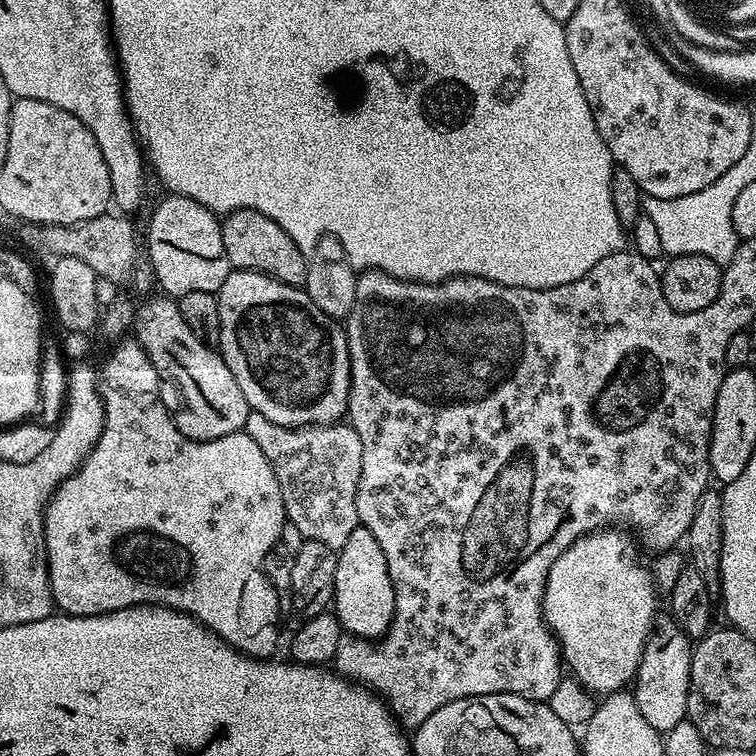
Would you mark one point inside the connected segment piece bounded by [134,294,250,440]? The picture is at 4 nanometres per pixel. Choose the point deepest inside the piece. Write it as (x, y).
(214, 405)

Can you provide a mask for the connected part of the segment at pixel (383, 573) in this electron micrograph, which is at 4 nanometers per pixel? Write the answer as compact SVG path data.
M358 527L346 538L346 546L338 549L334 570L334 614L341 629L347 635L361 636L375 641L388 631L394 618L394 586L390 582L390 570L386 566L386 554L378 546L378 538L370 530Z

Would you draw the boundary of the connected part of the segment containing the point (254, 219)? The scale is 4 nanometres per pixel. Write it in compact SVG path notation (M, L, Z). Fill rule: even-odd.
M246 210L241 212L229 212L220 220L222 230L222 246L226 246L226 258L232 263L233 269L241 272L261 272L267 276L272 276L283 284L303 285L310 265L309 257L266 214Z

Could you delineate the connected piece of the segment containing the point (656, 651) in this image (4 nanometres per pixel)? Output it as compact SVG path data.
M670 618L661 619L648 636L634 681L634 695L642 718L662 734L668 733L688 715L688 687L692 650L688 636Z

